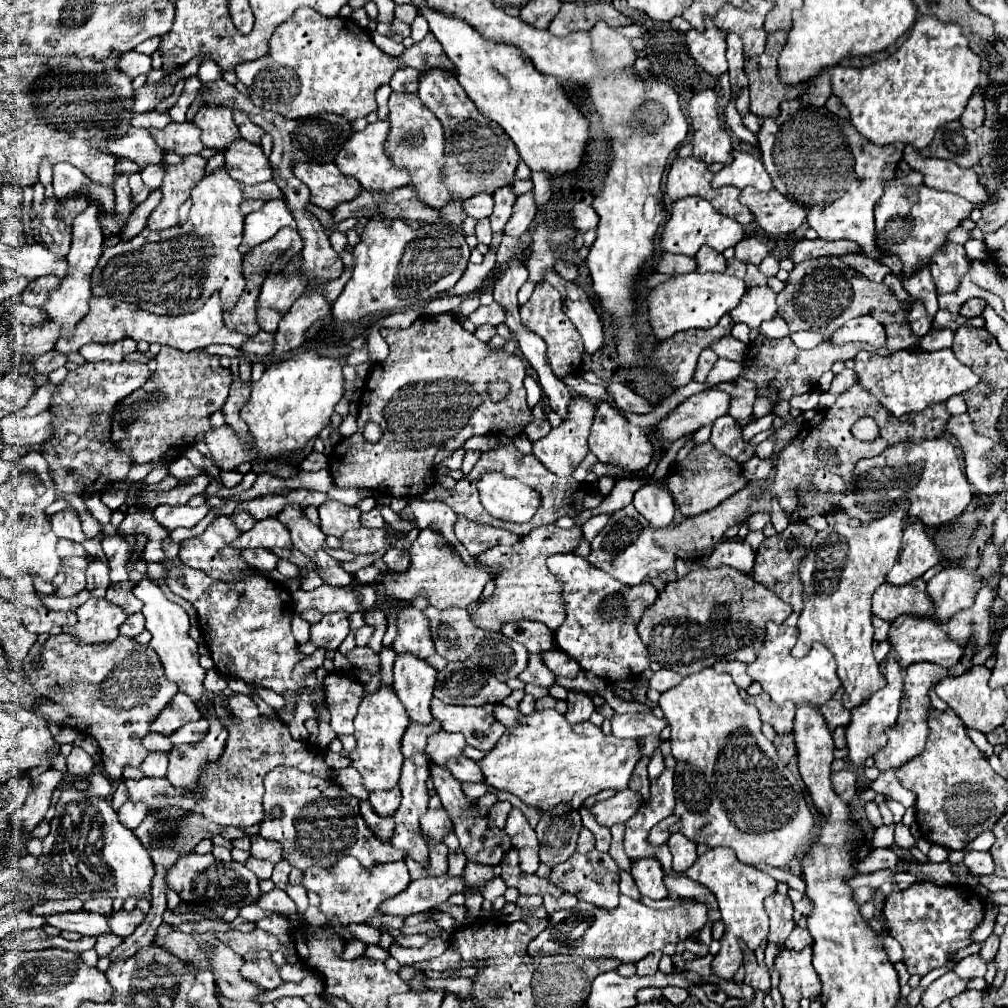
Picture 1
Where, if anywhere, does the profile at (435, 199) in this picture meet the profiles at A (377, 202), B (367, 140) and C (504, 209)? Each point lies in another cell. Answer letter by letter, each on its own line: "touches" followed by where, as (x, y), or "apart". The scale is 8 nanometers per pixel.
A: touches (420, 200)
B: touches (390, 158)
C: apart

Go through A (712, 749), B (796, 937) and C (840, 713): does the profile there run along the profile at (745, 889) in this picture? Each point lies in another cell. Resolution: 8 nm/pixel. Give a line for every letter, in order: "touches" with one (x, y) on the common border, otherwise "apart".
A: touches (734, 853)
B: apart
C: apart

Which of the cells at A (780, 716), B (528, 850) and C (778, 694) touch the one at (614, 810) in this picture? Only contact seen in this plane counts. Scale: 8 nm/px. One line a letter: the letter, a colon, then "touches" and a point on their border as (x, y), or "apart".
A: apart
B: apart
C: apart

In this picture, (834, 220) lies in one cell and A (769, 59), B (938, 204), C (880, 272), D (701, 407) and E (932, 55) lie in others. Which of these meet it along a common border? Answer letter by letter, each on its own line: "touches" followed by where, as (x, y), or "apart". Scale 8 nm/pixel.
A: touches (779, 108)
B: touches (873, 215)
C: touches (867, 255)
D: apart
E: touches (873, 141)

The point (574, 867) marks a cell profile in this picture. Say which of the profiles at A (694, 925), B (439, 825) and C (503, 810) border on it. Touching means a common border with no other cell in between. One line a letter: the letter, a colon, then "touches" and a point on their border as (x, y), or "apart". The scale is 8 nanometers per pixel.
A: touches (601, 907)
B: apart
C: apart

